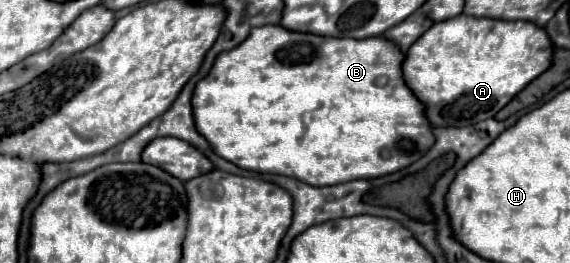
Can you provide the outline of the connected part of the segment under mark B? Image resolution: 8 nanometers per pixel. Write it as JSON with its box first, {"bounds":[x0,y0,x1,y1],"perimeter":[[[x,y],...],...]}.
{"bounds":[193,25,433,185],"perimeter":[[[267,25],[267,27],[255,27],[251,35],[239,43],[237,47],[223,51],[217,55],[211,71],[207,77],[203,77],[193,91],[193,115],[195,115],[195,127],[197,131],[209,141],[211,149],[235,163],[241,169],[255,171],[255,173],[273,173],[273,175],[285,175],[285,177],[295,177],[303,183],[309,185],[337,185],[343,181],[353,181],[353,179],[371,179],[379,175],[387,175],[393,171],[399,171],[411,163],[415,163],[433,143],[431,135],[431,125],[425,119],[423,105],[415,99],[411,89],[405,85],[401,77],[401,63],[403,55],[395,51],[395,45],[387,43],[383,37],[367,37],[367,39],[335,39],[335,37],[319,37],[311,33],[295,33],[287,31],[281,25]]]}

